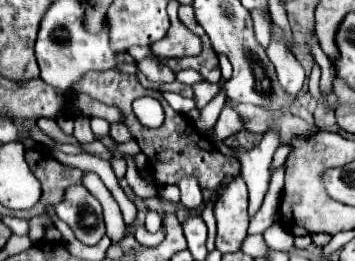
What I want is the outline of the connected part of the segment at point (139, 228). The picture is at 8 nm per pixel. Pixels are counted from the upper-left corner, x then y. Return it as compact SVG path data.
M134 225L134 237L138 239L138 243L142 245L158 245L162 241L162 233L150 233L144 225Z

